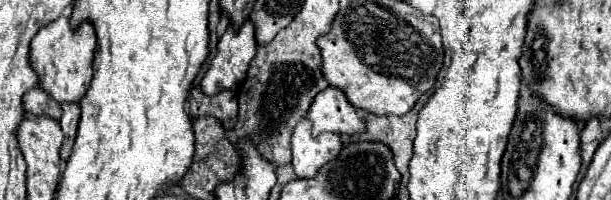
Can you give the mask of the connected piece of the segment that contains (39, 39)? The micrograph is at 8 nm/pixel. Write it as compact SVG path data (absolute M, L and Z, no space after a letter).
M61 16L55 22L43 26L33 42L31 42L31 66L39 72L41 86L53 96L59 104L63 102L79 102L89 88L89 80L93 74L93 54L95 54L95 28L89 20L79 24L77 28L71 26L69 16Z

